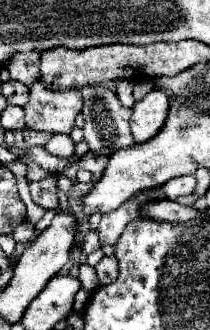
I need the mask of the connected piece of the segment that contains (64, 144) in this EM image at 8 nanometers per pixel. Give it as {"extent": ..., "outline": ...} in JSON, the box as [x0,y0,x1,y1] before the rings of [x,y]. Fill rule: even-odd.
{"extent":[46,134,76,158],"outline":[[[54,134],[46,144],[46,150],[60,158],[70,158],[74,154],[74,148],[76,148],[76,144],[72,142],[72,138],[68,134]]]}

